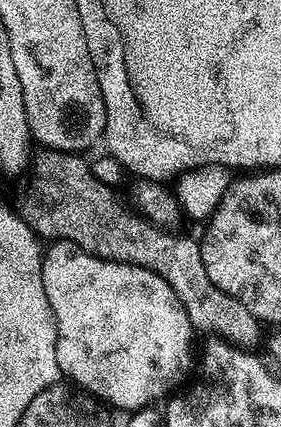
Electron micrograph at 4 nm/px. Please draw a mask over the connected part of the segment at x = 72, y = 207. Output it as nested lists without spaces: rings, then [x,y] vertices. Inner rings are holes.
[[[43,148],[34,153],[22,177],[23,189],[19,192],[17,211],[21,219],[35,231],[35,235],[47,242],[68,240],[89,254],[101,257],[102,260],[119,260],[122,264],[136,264],[153,270],[158,276],[166,278],[169,286],[173,286],[177,298],[185,306],[185,314],[189,314],[192,329],[199,331],[200,328],[201,331],[207,332],[206,334],[220,334],[240,346],[255,346],[251,344],[259,340],[260,321],[256,320],[253,314],[249,314],[249,310],[245,310],[245,306],[241,306],[237,298],[233,298],[212,282],[201,258],[199,240],[191,236],[178,236],[177,233],[171,232],[175,230],[168,230],[156,224],[142,211],[122,204],[115,193],[118,191],[94,176],[91,164],[83,161],[83,158],[78,152],[62,152],[57,148]]]

